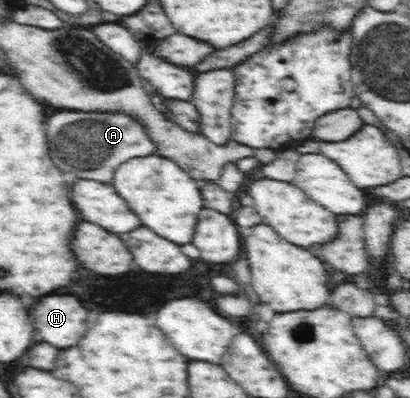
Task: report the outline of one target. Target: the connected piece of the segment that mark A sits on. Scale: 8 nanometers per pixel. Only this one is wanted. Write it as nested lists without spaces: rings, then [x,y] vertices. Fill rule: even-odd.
[[[59,111],[44,123],[48,156],[60,168],[69,185],[76,180],[98,180],[110,184],[120,164],[137,157],[157,154],[156,144],[144,131],[144,126],[125,112]]]

